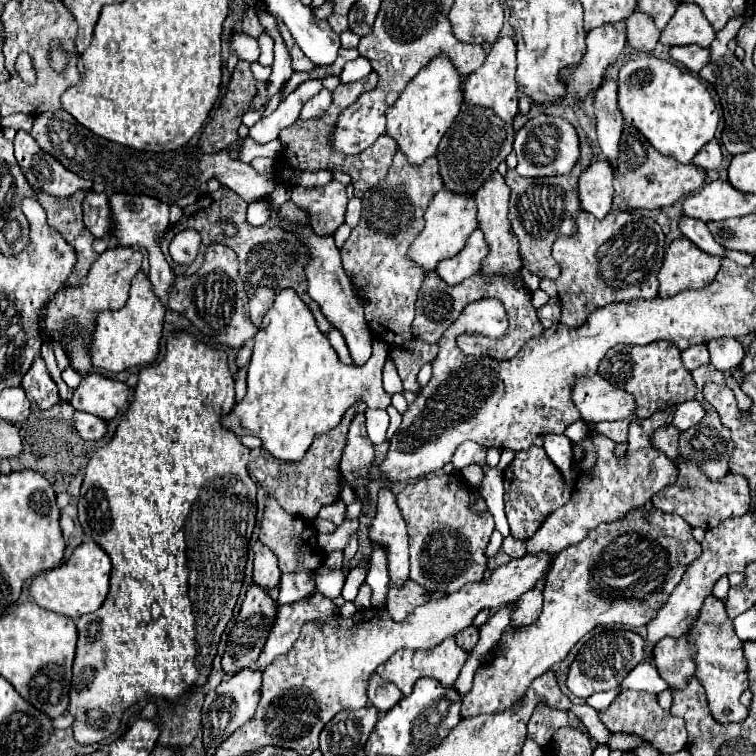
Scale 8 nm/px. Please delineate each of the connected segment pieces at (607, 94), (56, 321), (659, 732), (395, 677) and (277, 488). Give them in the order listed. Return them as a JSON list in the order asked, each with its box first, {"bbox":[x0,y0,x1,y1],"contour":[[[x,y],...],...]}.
[{"bbox":[593,77,623,163],"contour":[[[603,77],[593,91],[593,107],[597,117],[597,141],[605,157],[613,163],[617,159],[619,137],[623,131],[621,111],[617,109],[617,83],[611,77]]]},{"bbox":[43,247,141,373],"contour":[[[115,247],[107,249],[97,257],[91,265],[87,277],[75,287],[63,287],[55,293],[55,297],[47,305],[47,315],[43,319],[43,329],[51,339],[59,339],[63,349],[71,355],[71,365],[79,373],[87,373],[91,369],[89,361],[89,339],[95,329],[95,315],[103,309],[121,309],[127,301],[129,283],[141,269],[141,251],[135,247]]]},{"bbox":[599,691,687,753],"contour":[[[645,691],[619,693],[617,699],[605,711],[599,711],[599,719],[611,733],[629,733],[641,737],[643,741],[651,743],[659,753],[677,753],[687,745],[685,721],[681,717],[673,717],[671,713],[663,711],[657,703],[657,697]]]},{"bbox":[377,637,469,697],"contour":[[[449,637],[449,639],[445,639],[443,643],[439,643],[435,649],[429,649],[429,651],[401,649],[401,651],[397,651],[397,653],[391,657],[391,661],[387,661],[385,665],[381,665],[381,667],[377,669],[377,673],[379,673],[381,677],[389,679],[391,683],[395,683],[395,685],[401,689],[401,693],[403,693],[405,697],[409,697],[411,691],[413,691],[415,681],[421,679],[421,677],[431,677],[431,679],[437,679],[443,687],[453,687],[453,683],[455,683],[457,677],[459,677],[459,671],[461,671],[463,663],[467,661],[467,657],[469,657],[469,653],[465,653],[465,651],[455,643],[455,639]]]},{"bbox":[247,401,367,519],"contour":[[[357,401],[341,419],[341,423],[323,435],[317,435],[317,439],[311,443],[309,451],[301,461],[279,461],[271,457],[267,451],[261,453],[255,461],[247,465],[249,473],[255,477],[255,481],[265,489],[269,497],[275,497],[277,503],[291,515],[299,515],[303,519],[315,519],[319,509],[323,505],[333,503],[339,499],[339,463],[341,463],[341,453],[343,445],[347,439],[347,429],[355,413],[365,411],[367,405]]]}]

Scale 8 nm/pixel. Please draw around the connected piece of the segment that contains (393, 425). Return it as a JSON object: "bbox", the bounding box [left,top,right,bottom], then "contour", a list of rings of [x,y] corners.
{"bbox":[386,405,402,441],"contour":[[[390,405],[386,411],[390,417],[390,424],[386,434],[386,441],[390,441],[402,422],[402,416],[392,405]]]}

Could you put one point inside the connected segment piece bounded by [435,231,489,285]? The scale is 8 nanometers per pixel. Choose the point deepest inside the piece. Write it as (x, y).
(465, 264)

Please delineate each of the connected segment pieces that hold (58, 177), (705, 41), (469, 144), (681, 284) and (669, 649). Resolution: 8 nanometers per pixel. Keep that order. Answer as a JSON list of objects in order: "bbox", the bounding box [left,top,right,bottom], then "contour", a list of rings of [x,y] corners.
[{"bbox":[15,131,93,197],"contour":[[[19,131],[15,137],[15,159],[35,191],[53,197],[69,197],[79,189],[89,191],[93,185],[45,153],[27,131]]]},{"bbox":[661,3,715,47],"contour":[[[681,3],[671,17],[671,21],[665,25],[665,31],[661,31],[661,43],[675,47],[675,45],[699,45],[709,47],[715,39],[715,31],[711,23],[705,19],[699,7],[693,3]]]},{"bbox":[437,37,517,195],"contour":[[[501,37],[493,45],[491,53],[487,55],[481,69],[471,73],[463,83],[463,103],[461,111],[455,119],[455,123],[449,127],[449,131],[443,135],[439,149],[437,149],[437,161],[441,167],[441,179],[447,191],[457,195],[475,195],[477,189],[489,179],[491,173],[497,171],[499,163],[511,153],[515,129],[513,119],[517,115],[517,81],[515,81],[515,53],[517,47],[511,37]]]},{"bbox":[659,237,721,297],"contour":[[[679,237],[671,241],[665,251],[659,281],[659,297],[673,297],[685,289],[701,289],[713,281],[721,267],[721,259],[705,255],[693,247],[689,239]]]},{"bbox":[653,631,695,689],"contour":[[[689,631],[683,637],[665,637],[653,647],[653,663],[669,683],[669,689],[681,689],[695,675],[693,643]]]}]

